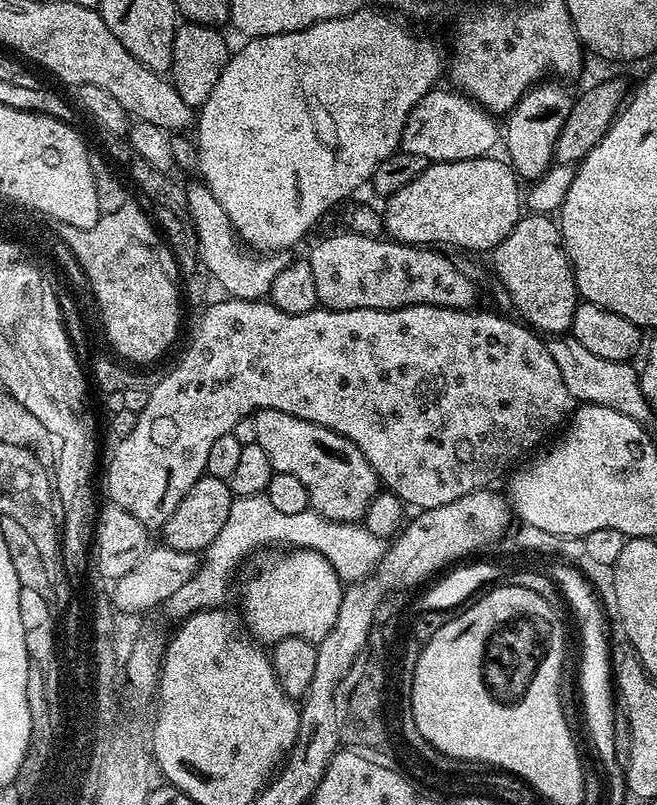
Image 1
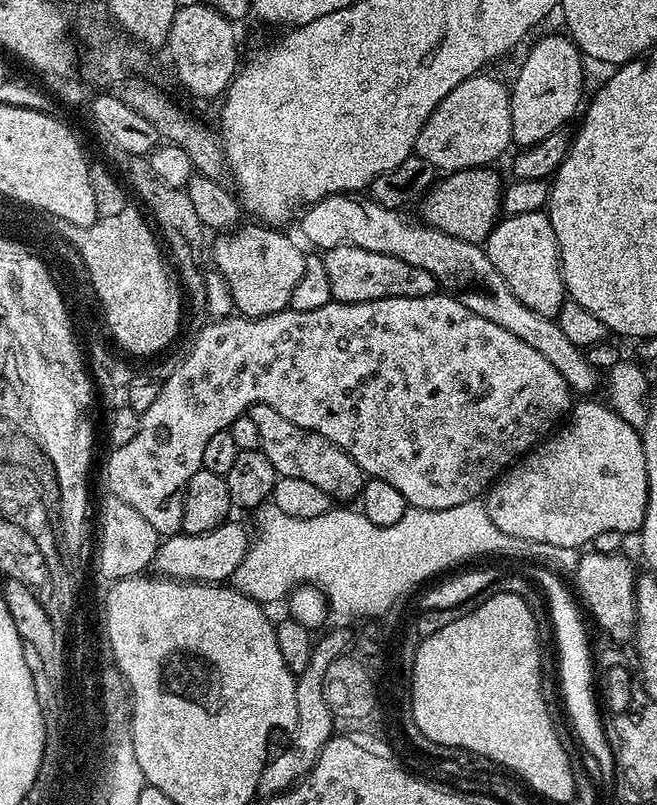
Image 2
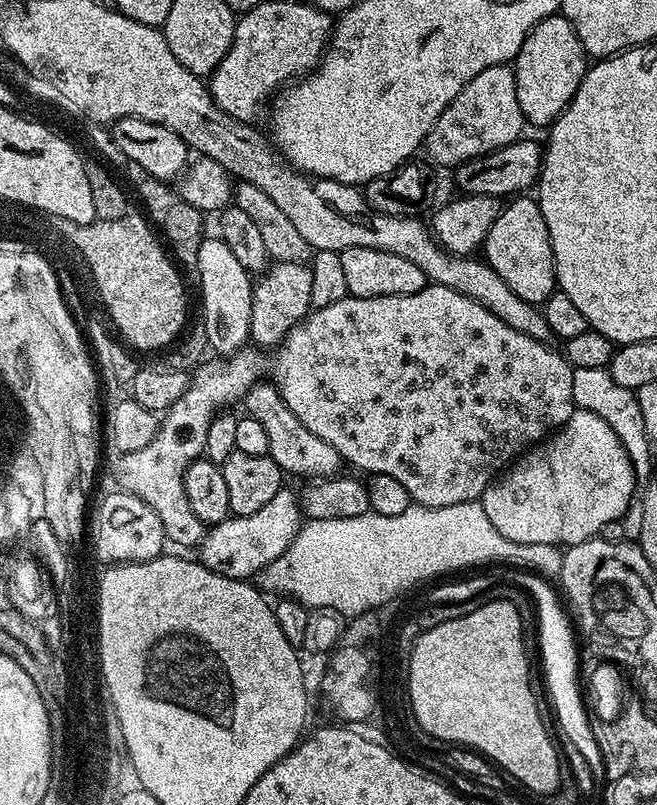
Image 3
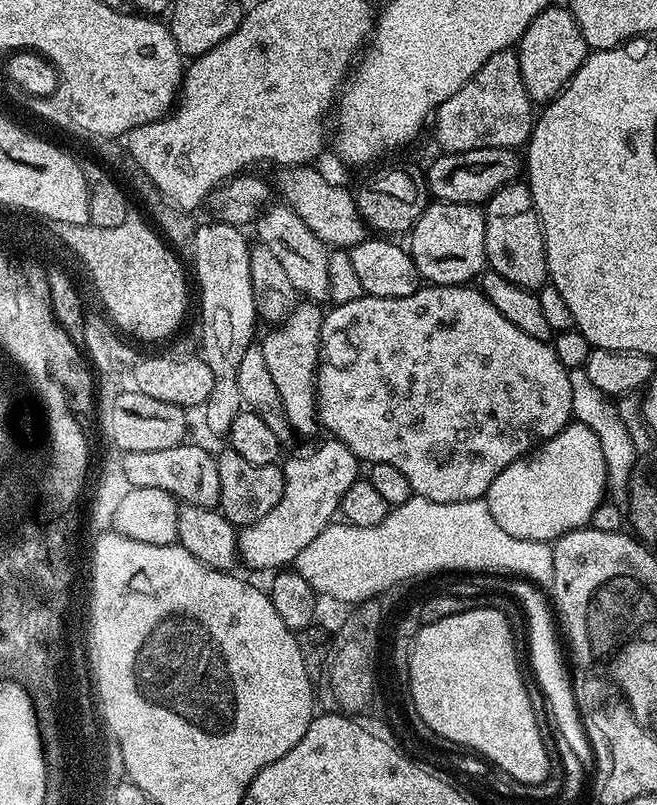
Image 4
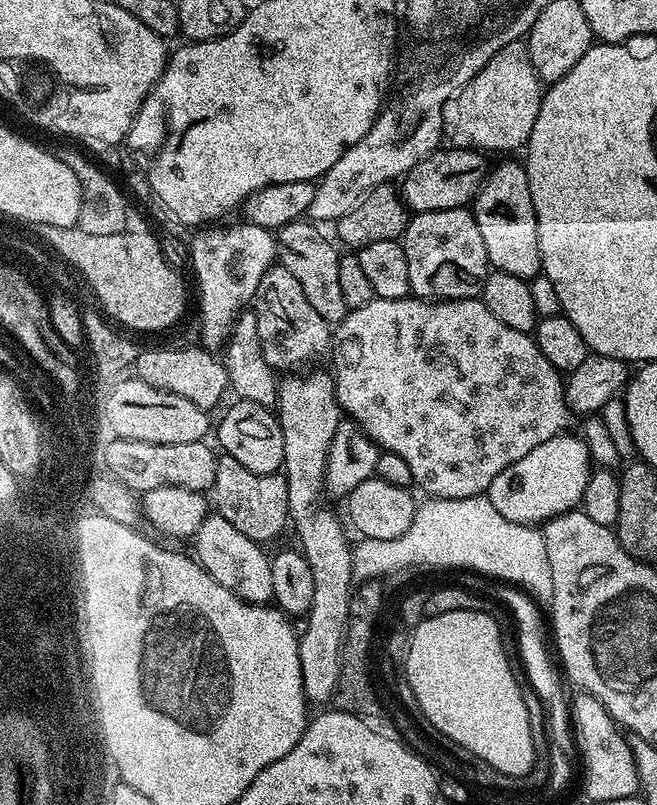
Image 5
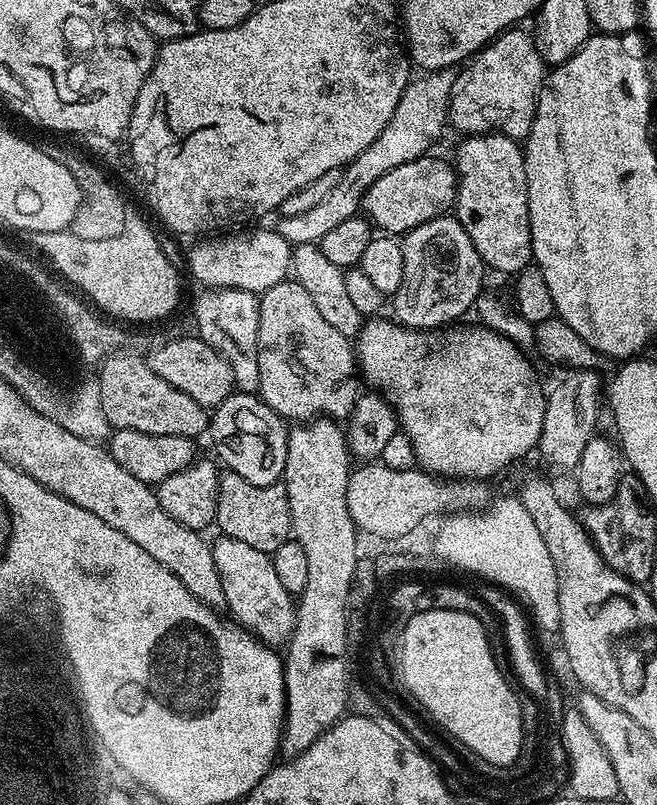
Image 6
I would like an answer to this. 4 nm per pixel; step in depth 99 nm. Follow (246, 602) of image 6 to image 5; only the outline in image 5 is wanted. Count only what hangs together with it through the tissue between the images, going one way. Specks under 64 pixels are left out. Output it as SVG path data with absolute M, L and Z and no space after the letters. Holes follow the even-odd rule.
M209 514L198 526L194 537L196 543L195 559L218 582L218 586L226 586L238 598L242 598L247 604L267 605L272 600L272 587L274 578L270 578L270 566L272 561L269 553L264 553L265 549L256 541L246 538L246 534L226 522L218 514Z

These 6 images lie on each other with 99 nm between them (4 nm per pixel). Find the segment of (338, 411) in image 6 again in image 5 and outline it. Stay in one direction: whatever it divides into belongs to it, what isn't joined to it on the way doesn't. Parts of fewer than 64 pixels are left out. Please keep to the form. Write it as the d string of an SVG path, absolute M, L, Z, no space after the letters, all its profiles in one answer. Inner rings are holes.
M277 262L266 270L266 274L262 274L262 282L258 282L258 290L250 301L250 310L256 316L262 354L277 373L299 373L309 367L307 364L311 360L329 351L330 325L322 318L322 314L318 314L318 310L314 310L314 306L310 306L306 294L302 294L298 278L294 278L286 266Z

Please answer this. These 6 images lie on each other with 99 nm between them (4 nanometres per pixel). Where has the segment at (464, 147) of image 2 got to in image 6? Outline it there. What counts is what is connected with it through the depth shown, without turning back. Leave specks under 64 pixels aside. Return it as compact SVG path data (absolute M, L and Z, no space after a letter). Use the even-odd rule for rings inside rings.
M513 26L501 32L456 72L448 118L451 127L456 127L460 134L500 132L520 142L532 129L536 100L546 79L546 65L538 54L533 33L523 32L522 28Z

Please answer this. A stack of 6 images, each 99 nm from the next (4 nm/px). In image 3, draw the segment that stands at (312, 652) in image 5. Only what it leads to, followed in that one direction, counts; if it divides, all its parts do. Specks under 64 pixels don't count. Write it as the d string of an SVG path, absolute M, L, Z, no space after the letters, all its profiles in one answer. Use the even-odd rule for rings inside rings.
M276 262L252 286L252 313L250 314L250 340L264 350L272 350L286 338L288 331L313 311L310 298L311 267L304 264Z

